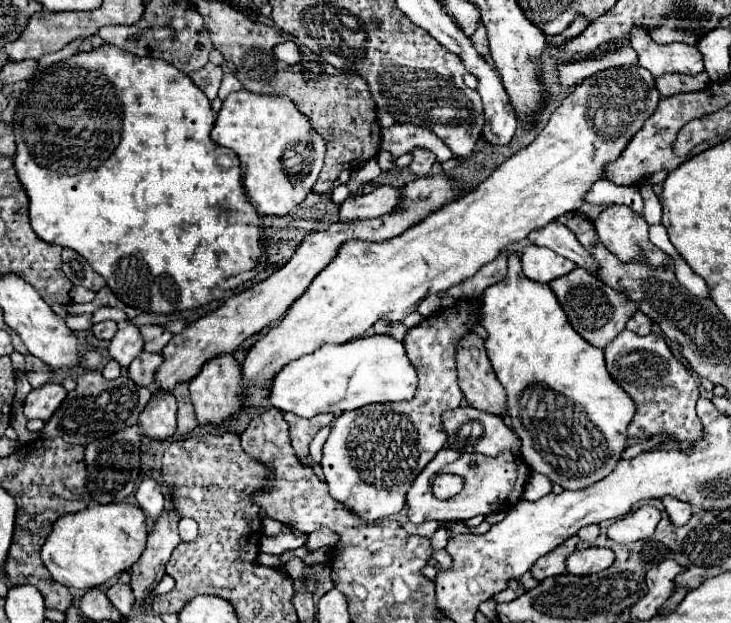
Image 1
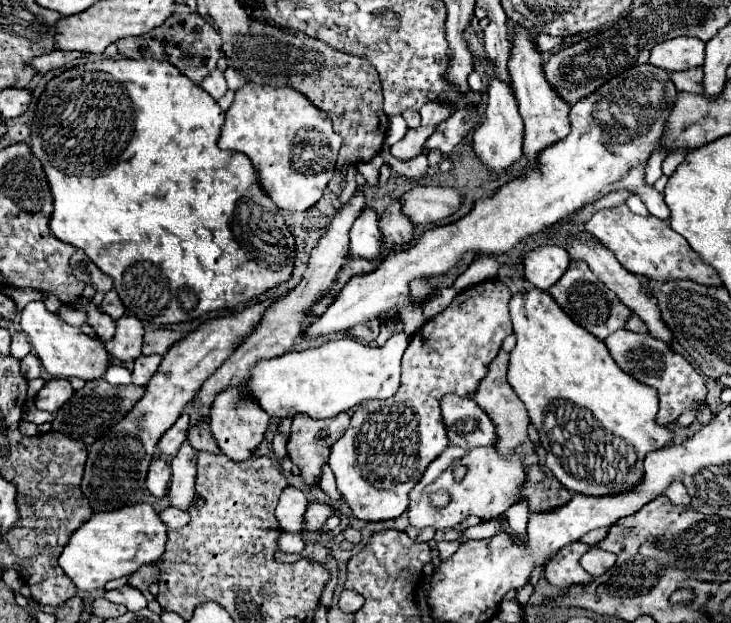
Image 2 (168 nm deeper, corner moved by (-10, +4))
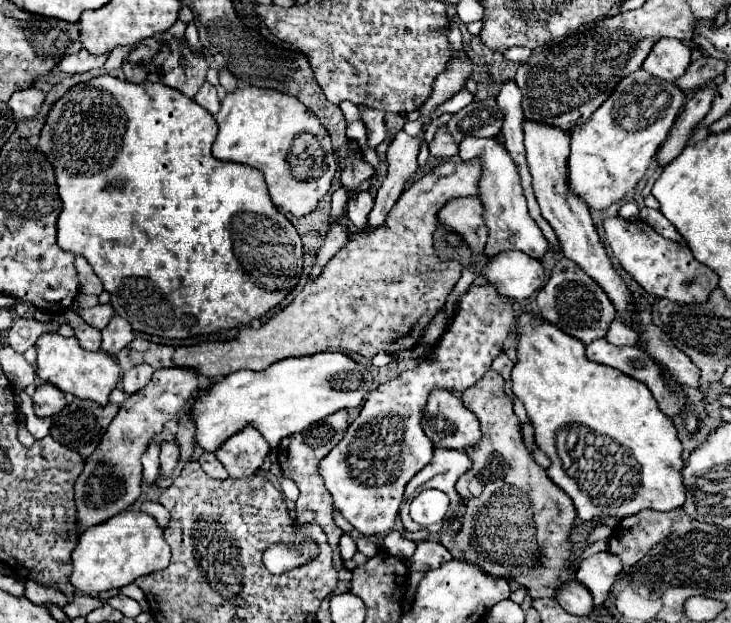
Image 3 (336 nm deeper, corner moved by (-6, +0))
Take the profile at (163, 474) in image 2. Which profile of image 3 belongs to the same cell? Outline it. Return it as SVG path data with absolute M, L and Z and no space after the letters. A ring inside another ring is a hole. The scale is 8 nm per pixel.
M149 442L141 462L143 462L143 480L145 482L155 482L157 480L157 470L159 470L159 444Z

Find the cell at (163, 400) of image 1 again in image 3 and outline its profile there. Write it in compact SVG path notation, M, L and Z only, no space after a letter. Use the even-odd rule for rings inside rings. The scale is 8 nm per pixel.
M173 442L161 444L161 468L159 478L171 478L179 464L179 448Z

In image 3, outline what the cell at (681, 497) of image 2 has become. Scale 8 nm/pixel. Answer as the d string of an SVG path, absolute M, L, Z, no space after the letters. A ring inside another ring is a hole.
M521 314L517 326L517 354L519 362L513 368L513 392L525 404L527 416L535 426L537 444L551 458L547 474L553 482L573 500L577 516L583 522L591 522L603 516L627 518L635 516L641 510L659 510L667 512L683 506L685 486L681 478L681 468L685 466L681 458L681 442L673 420L667 418L651 392L633 378L619 374L607 366L599 366L585 358L583 342L539 322L539 316ZM565 430L567 450L565 458L557 452L557 434Z

